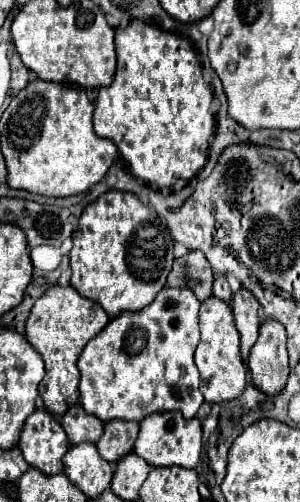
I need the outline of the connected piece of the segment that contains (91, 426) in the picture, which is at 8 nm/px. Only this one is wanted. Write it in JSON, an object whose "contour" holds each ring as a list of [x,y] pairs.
{"contour":[[[80,405],[70,407],[62,417],[62,427],[72,445],[96,443],[102,437],[104,423],[98,417],[88,415]]]}

